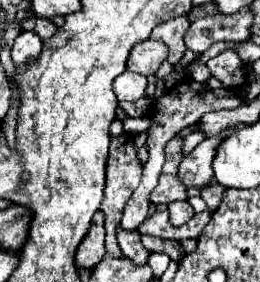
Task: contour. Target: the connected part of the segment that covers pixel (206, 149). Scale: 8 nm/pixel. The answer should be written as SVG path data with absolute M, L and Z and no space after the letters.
M227 129L215 137L209 137L205 141L201 141L179 165L179 179L185 183L185 187L203 187L209 185L213 181L213 169L211 169L211 161L215 157L215 149L219 147L219 143L233 133L233 129Z

